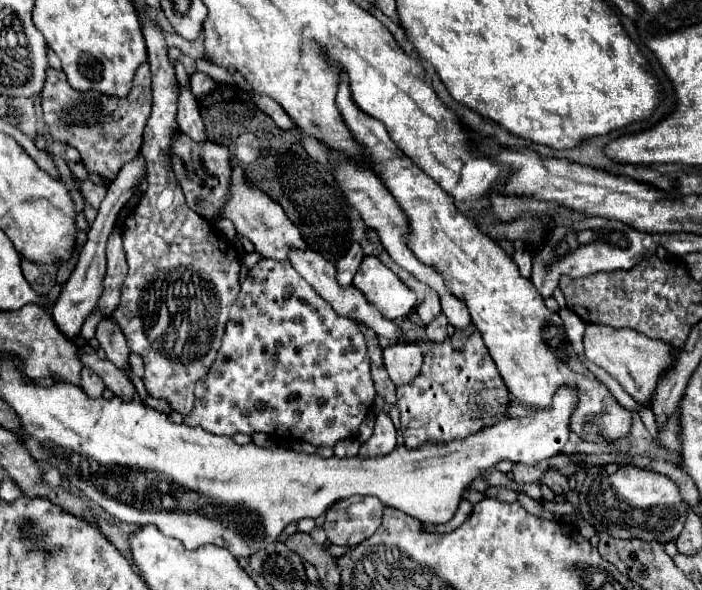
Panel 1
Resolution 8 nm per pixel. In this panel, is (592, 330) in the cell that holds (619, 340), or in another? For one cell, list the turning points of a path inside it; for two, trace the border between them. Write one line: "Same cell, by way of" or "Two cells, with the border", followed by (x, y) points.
Same cell, by way of (591, 332)

